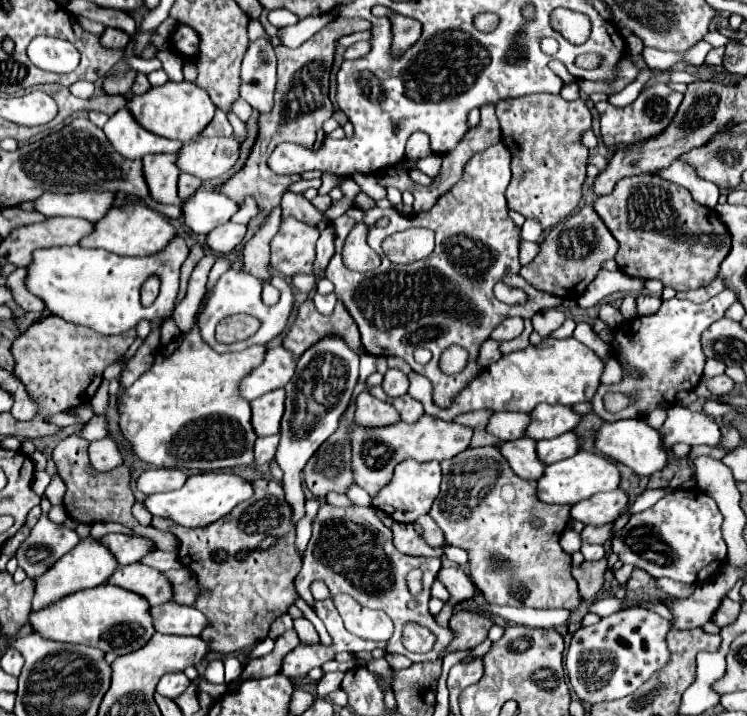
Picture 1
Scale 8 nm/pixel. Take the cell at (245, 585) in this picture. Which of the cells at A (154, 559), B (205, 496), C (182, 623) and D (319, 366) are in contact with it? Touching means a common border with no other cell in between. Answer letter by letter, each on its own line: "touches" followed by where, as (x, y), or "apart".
A: touches (179, 559)
B: touches (213, 522)
C: touches (203, 615)
D: touches (287, 505)

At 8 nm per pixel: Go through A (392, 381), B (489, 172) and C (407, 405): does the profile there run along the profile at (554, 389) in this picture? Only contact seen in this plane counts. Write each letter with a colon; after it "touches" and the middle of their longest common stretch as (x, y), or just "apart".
A: touches (408, 384)
B: touches (432, 388)
C: touches (418, 400)

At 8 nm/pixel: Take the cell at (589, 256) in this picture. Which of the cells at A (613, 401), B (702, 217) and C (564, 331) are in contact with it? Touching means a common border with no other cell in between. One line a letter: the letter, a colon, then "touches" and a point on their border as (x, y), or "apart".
A: apart
B: touches (607, 229)
C: apart

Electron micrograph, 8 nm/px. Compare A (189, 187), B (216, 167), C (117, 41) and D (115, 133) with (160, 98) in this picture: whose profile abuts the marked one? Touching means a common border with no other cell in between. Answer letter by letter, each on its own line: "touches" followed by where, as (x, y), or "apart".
A: apart
B: touches (191, 139)
C: apart
D: touches (146, 129)

